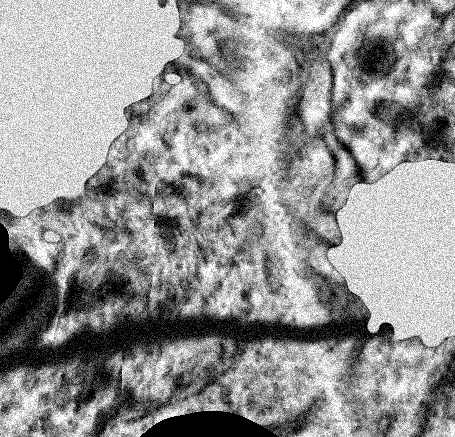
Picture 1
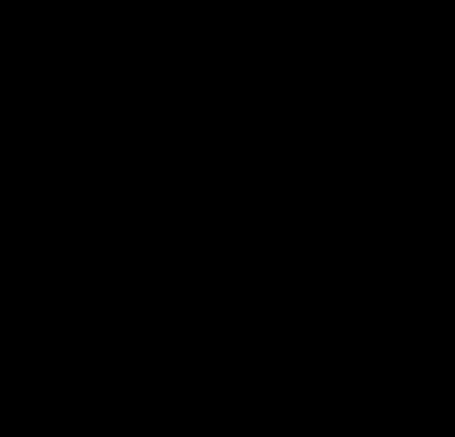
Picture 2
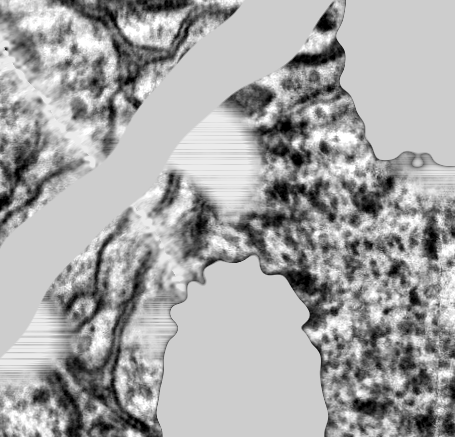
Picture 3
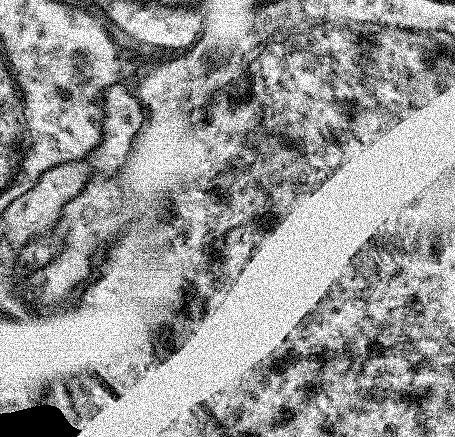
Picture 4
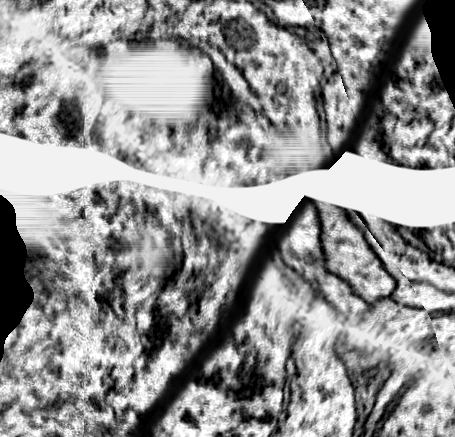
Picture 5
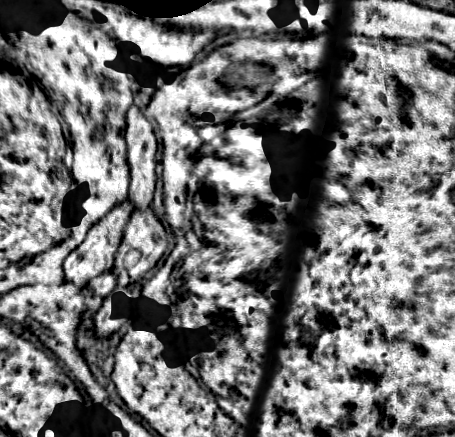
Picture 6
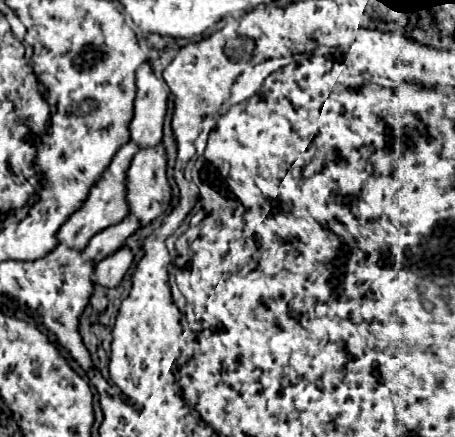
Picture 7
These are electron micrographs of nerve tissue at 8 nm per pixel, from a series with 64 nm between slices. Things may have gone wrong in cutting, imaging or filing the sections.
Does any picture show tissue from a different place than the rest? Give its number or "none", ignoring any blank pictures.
none

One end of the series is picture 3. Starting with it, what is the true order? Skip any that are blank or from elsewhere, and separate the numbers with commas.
3, 4, 6, 5, 7, 1

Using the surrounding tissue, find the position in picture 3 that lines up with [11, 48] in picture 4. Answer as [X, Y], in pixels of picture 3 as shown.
[42, 66]

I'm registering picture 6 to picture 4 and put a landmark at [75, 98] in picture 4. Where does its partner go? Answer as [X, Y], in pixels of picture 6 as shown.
[108, 134]

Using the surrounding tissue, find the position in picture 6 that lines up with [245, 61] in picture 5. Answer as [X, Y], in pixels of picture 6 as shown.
[246, 94]

